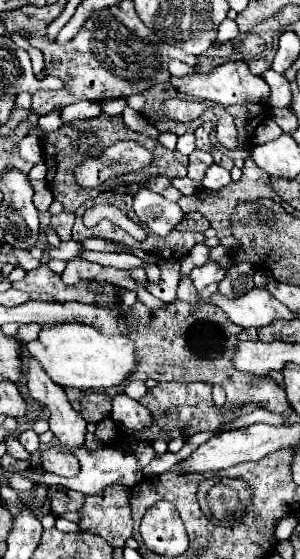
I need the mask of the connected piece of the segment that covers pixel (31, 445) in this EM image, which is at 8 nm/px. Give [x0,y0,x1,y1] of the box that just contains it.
[19,429,39,453]

